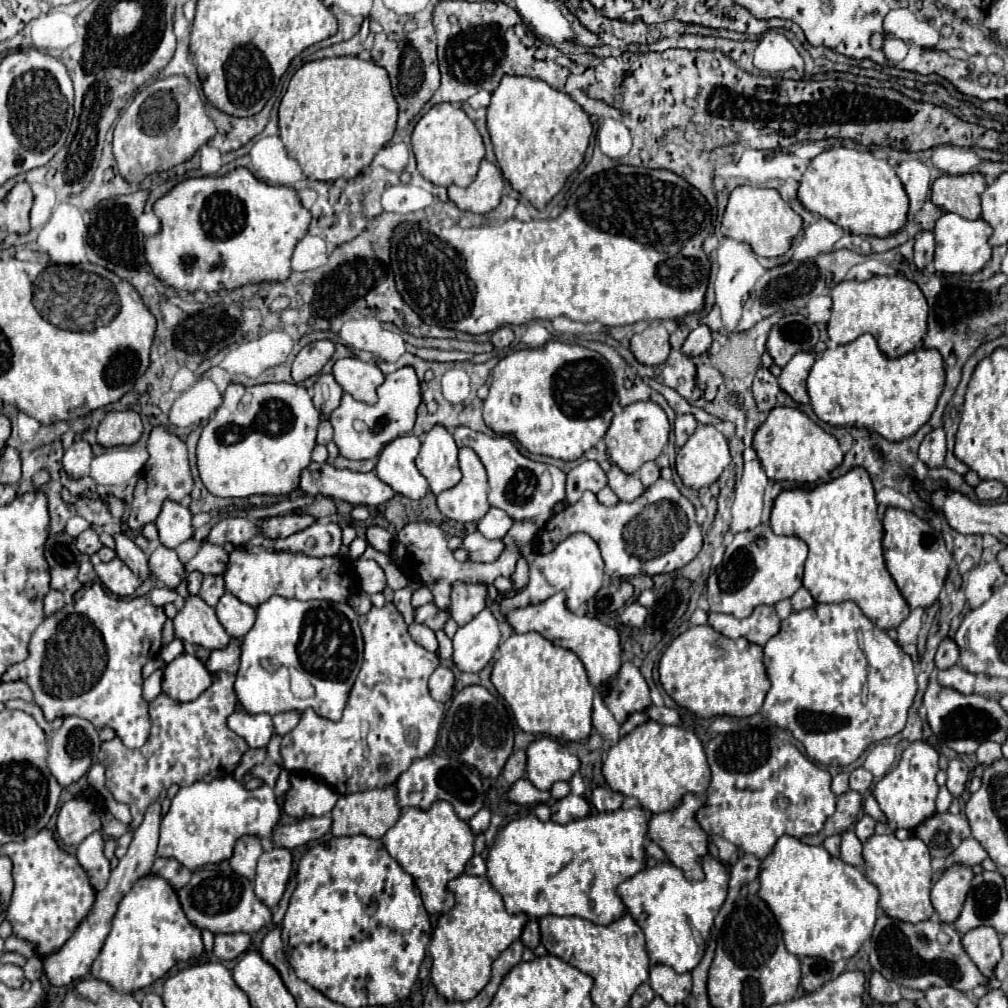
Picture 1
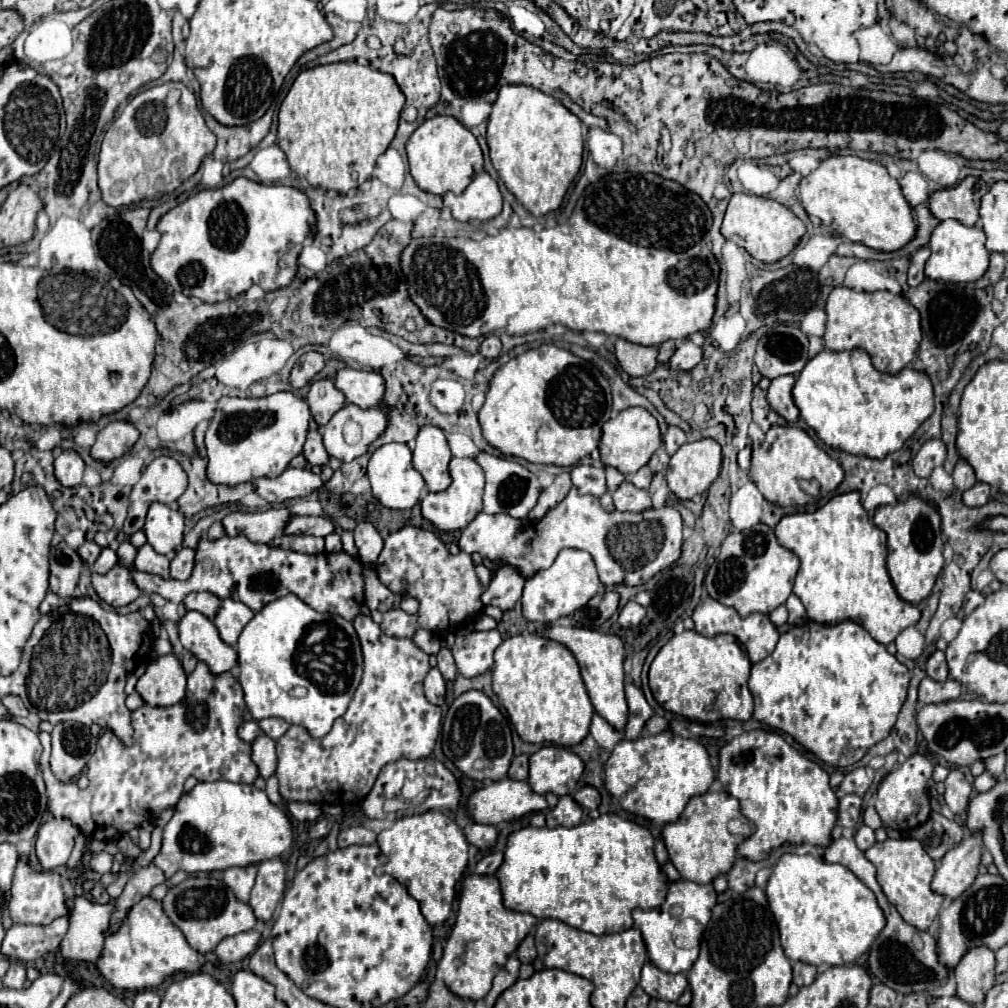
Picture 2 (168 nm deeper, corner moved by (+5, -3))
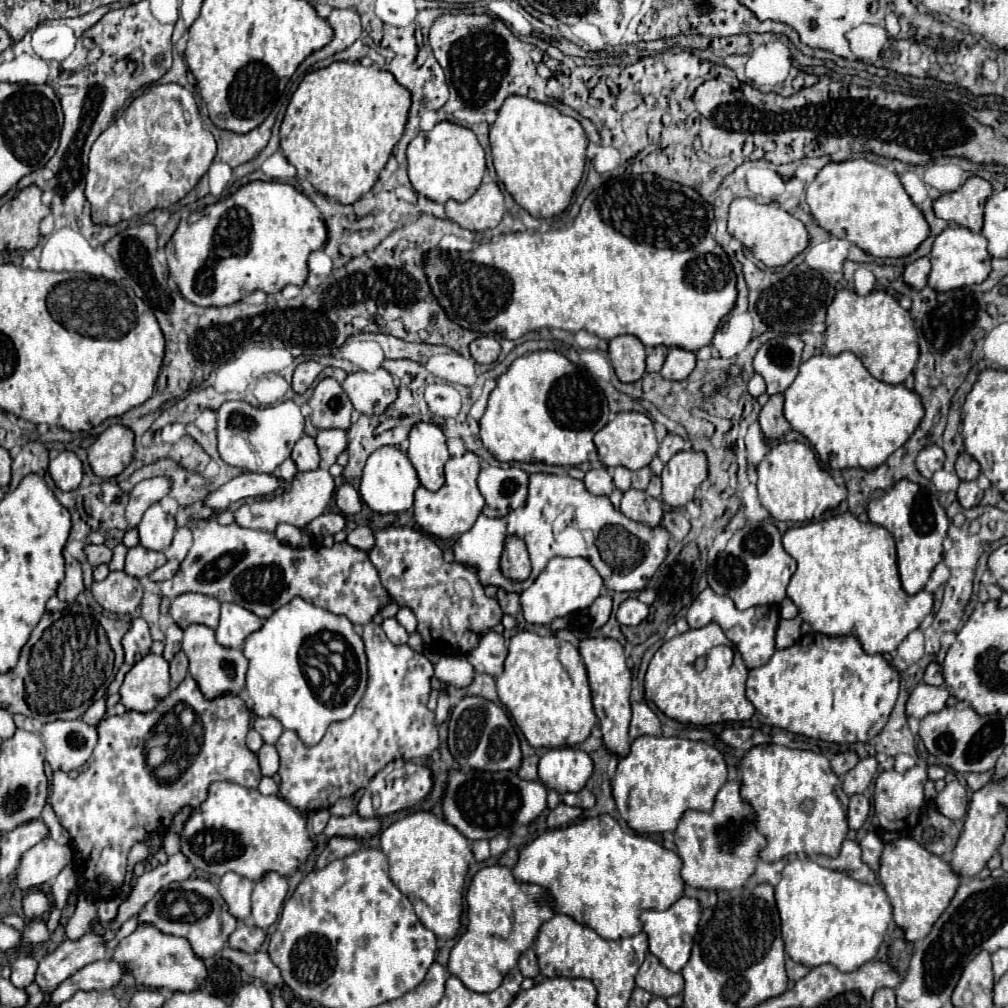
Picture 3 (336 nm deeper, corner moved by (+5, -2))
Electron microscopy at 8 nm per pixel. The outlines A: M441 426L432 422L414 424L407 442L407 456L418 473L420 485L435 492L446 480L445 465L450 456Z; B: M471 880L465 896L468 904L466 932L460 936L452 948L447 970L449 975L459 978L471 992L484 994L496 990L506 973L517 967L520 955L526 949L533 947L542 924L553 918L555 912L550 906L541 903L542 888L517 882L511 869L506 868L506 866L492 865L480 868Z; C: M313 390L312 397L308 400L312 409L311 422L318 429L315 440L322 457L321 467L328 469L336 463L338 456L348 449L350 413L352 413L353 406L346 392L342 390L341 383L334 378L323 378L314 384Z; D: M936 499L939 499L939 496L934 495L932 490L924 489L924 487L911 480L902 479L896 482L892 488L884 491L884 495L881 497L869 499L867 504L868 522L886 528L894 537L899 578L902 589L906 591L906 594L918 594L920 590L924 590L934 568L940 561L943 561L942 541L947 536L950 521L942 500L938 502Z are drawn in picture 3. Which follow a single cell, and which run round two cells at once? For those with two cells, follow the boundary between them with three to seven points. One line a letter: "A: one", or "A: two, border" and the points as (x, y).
A: one
B: one
C: two, border (348, 429), (329, 427), (318, 431)
D: one

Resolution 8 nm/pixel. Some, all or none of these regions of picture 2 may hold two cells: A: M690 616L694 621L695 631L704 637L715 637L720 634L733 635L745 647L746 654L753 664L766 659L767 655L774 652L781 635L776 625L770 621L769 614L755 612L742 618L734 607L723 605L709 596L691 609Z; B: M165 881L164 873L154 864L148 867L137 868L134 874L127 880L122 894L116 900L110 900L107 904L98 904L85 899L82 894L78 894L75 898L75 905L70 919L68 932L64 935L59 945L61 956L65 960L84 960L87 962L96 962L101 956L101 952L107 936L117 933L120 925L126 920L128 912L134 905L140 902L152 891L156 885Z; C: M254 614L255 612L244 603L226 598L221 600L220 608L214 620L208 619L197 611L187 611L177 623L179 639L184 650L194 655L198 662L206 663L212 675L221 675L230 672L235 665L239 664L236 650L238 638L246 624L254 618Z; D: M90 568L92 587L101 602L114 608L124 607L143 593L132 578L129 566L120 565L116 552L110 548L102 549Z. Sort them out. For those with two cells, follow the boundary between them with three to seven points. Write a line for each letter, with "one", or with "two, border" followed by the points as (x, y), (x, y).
A: one
B: two, border (115, 900), (107, 929), (104, 932), (106, 936)
C: two, border (213, 620), (213, 625), (219, 636), (225, 642), (235, 647)
D: two, border (118, 564), (116, 563), (104, 574), (92, 573)

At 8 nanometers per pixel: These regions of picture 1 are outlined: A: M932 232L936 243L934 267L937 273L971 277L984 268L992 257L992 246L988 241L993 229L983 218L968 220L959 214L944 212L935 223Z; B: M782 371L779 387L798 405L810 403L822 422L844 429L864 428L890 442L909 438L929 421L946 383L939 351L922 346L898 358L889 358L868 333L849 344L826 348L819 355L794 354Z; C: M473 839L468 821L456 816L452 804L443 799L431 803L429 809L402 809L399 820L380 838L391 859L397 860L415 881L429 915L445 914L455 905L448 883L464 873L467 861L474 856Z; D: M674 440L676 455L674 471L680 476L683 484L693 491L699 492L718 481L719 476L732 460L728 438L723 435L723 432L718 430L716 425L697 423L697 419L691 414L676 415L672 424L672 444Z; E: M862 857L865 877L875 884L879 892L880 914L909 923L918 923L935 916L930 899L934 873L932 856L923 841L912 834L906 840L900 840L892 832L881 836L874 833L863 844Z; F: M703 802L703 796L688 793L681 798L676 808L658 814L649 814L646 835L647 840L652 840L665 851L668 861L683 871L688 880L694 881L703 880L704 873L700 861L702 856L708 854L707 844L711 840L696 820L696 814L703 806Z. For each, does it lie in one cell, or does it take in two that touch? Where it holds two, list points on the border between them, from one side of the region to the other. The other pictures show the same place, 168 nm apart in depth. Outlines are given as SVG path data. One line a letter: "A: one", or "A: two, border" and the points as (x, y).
A: one
B: two, border (816, 355), (805, 382), (810, 402)
C: one
D: two, border (698, 423), (686, 440), (675, 450)
E: one
F: one

